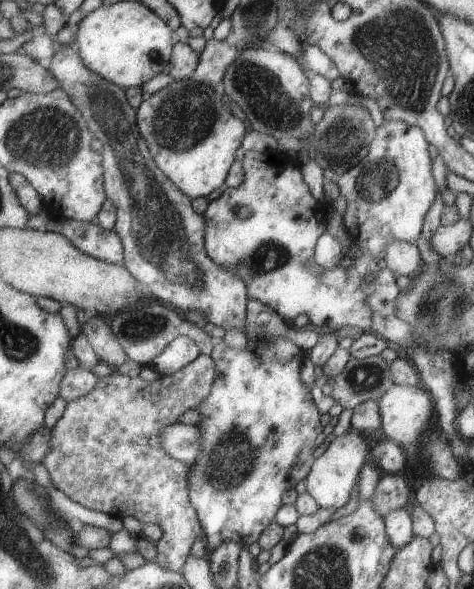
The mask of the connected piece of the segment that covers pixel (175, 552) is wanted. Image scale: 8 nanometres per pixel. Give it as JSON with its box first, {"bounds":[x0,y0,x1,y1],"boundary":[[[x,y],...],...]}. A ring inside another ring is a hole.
{"bounds":[43,355,217,573],"boundary":[[[201,355],[198,359],[195,359],[192,363],[186,365],[181,370],[176,373],[162,376],[153,382],[144,381],[142,377],[139,376],[127,376],[122,375],[122,373],[113,370],[109,376],[104,376],[99,379],[96,387],[84,397],[78,400],[68,402],[67,408],[65,409],[65,414],[62,419],[58,421],[56,427],[52,430],[51,435],[51,448],[48,451],[43,465],[46,467],[49,475],[50,481],[54,487],[63,491],[73,499],[75,502],[82,504],[84,507],[96,510],[97,512],[104,512],[110,515],[120,516],[120,517],[134,517],[143,524],[156,524],[163,529],[163,536],[158,540],[157,543],[157,558],[156,563],[162,567],[162,569],[172,570],[175,572],[184,573],[184,568],[188,563],[191,556],[192,548],[194,547],[196,541],[205,537],[205,531],[203,528],[203,523],[200,521],[199,513],[195,508],[195,505],[191,500],[191,466],[185,461],[180,461],[168,453],[168,450],[163,444],[163,432],[170,428],[171,425],[178,424],[180,417],[190,411],[190,409],[196,409],[204,400],[207,400],[211,396],[215,381],[217,380],[217,367],[216,362],[212,356]]]}

